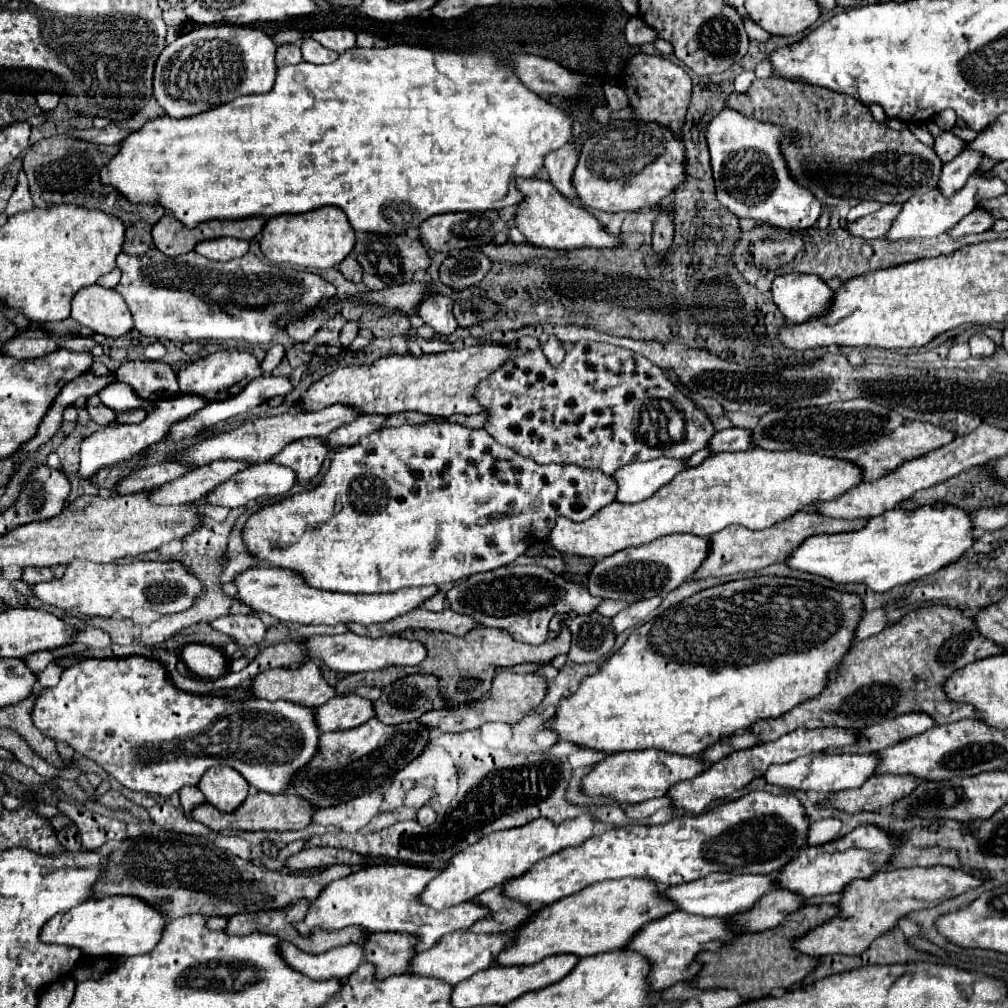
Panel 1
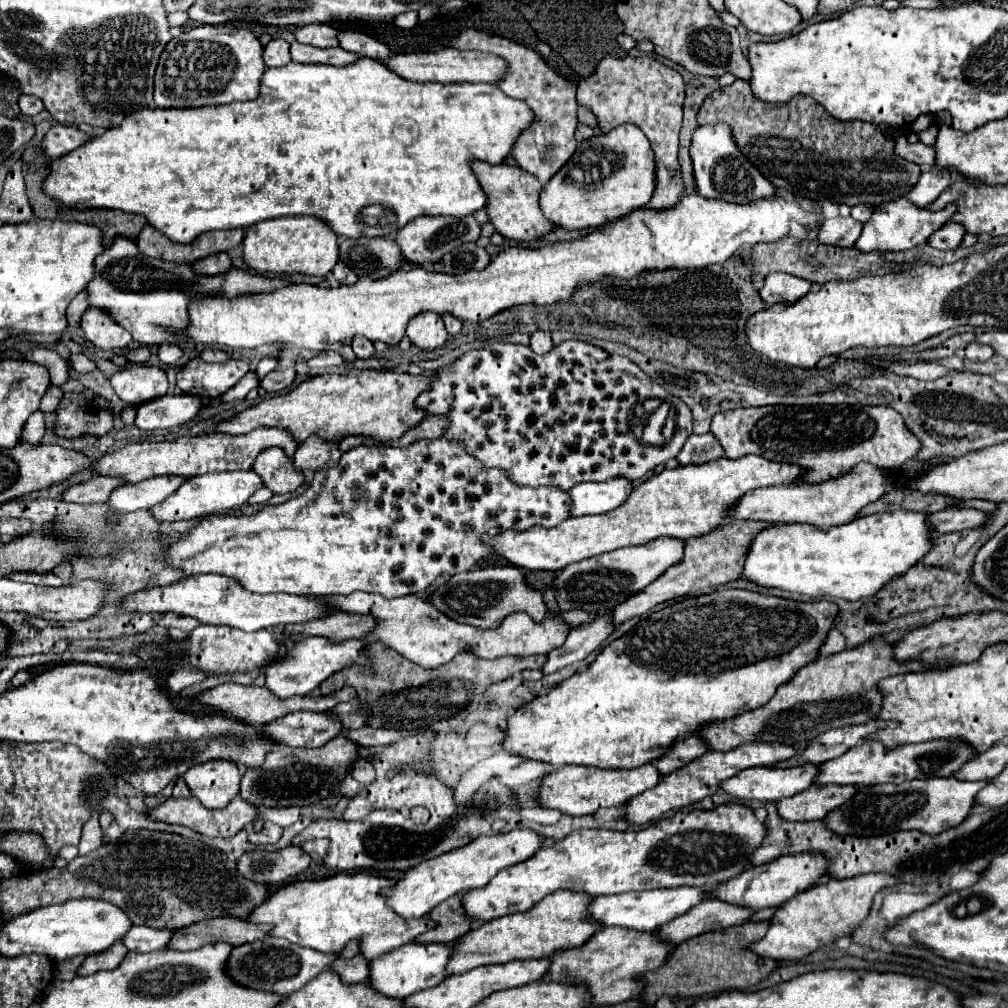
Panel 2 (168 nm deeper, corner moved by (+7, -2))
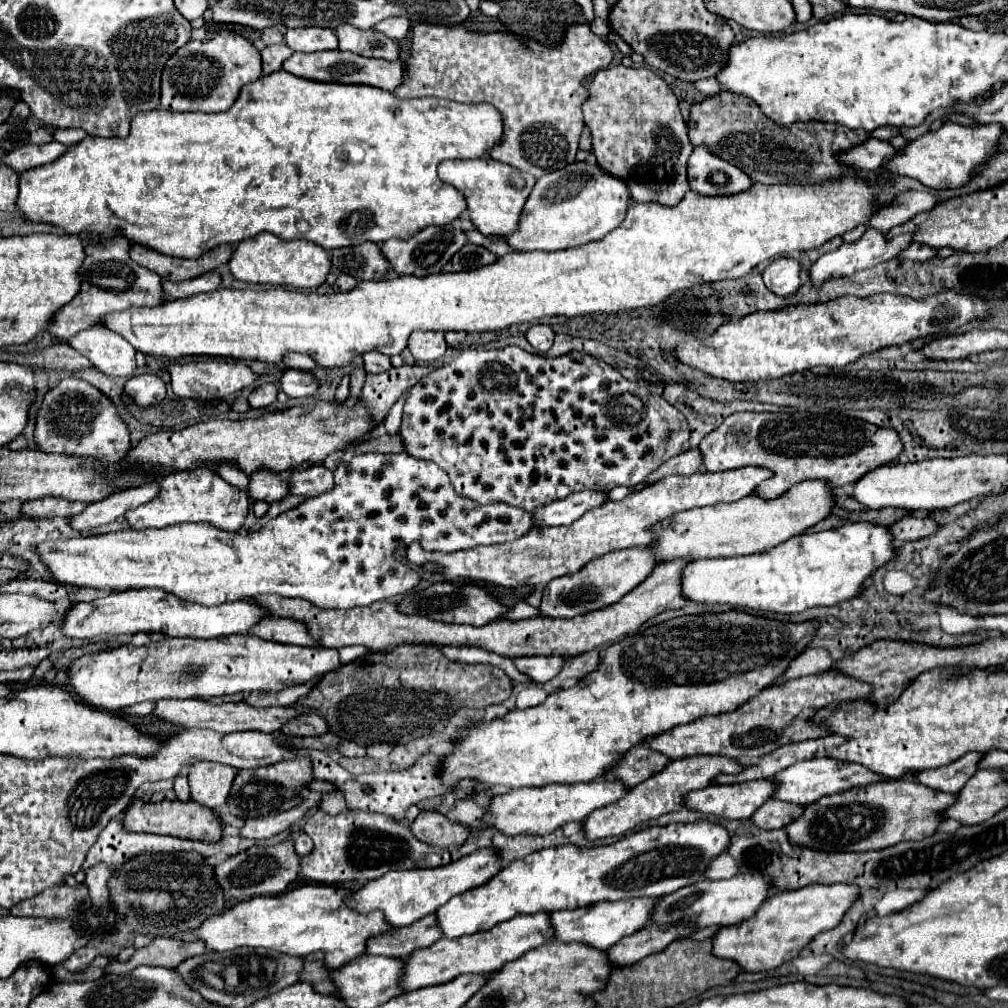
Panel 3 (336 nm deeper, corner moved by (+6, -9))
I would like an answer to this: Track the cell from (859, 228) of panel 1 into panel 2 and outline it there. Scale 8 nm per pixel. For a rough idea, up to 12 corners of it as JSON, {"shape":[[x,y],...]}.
{"shape":[[822,203],[818,239],[852,247],[864,223],[842,217],[839,205]]}

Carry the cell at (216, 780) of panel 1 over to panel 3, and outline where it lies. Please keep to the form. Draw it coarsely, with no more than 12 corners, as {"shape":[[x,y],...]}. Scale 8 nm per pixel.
{"shape":[[197,762],[191,798],[207,808],[227,802],[237,770]]}

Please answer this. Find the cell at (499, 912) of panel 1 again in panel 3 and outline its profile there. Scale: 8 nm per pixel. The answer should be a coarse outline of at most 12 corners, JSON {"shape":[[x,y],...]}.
{"shape":[[437,916],[373,936],[369,954],[407,958],[441,938]]}

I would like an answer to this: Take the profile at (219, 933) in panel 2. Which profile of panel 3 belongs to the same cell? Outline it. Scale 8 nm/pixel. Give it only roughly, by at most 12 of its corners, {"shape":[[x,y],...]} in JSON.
{"shape":[[155,938],[127,962],[113,960],[105,974],[133,968],[175,968],[185,958],[203,954],[199,940]]}

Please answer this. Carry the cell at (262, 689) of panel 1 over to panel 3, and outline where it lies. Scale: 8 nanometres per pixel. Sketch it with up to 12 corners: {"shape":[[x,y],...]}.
{"shape":[[157,700],[151,712],[181,728],[221,734],[279,728],[295,708]]}

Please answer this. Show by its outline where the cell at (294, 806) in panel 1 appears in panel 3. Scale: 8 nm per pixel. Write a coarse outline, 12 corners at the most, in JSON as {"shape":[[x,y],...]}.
{"shape":[[135,798],[127,832],[213,842],[223,824],[193,800]]}

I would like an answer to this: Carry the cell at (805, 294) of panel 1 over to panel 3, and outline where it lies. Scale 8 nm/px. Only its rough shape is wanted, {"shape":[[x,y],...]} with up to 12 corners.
{"shape":[[789,256],[763,270],[771,292],[787,298],[801,284],[799,262]]}

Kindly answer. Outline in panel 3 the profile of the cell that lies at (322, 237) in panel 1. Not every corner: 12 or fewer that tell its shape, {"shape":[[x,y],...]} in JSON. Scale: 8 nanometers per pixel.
{"shape":[[263,232],[235,246],[229,270],[249,284],[313,290],[331,256]]}

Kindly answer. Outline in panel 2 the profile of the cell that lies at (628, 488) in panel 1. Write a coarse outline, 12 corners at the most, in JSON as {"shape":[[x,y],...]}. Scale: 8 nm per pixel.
{"shape":[[612,477],[580,483],[568,493],[572,517],[608,513],[632,493],[632,481]]}

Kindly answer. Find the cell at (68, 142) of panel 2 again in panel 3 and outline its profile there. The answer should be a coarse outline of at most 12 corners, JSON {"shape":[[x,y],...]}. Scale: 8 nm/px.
{"shape":[[55,140],[3,154],[15,172],[53,162],[65,150]]}

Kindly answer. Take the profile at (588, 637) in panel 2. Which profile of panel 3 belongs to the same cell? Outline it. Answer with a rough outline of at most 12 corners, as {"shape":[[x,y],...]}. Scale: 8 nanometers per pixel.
{"shape":[[519,656],[513,664],[537,684],[557,676],[565,658]]}

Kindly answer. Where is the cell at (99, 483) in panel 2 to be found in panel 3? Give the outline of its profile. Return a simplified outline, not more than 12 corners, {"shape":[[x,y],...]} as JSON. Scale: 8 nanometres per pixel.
{"shape":[[43,496],[23,504],[23,518],[71,518],[85,502]]}

